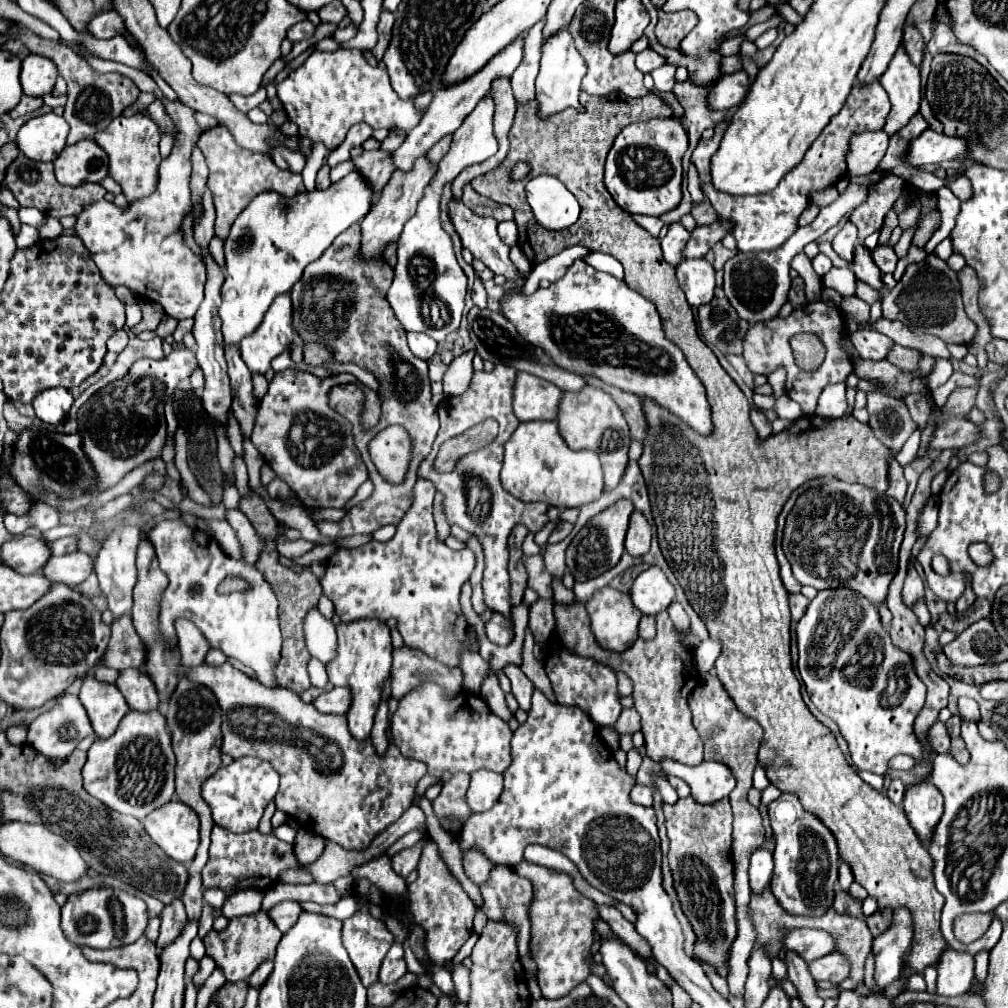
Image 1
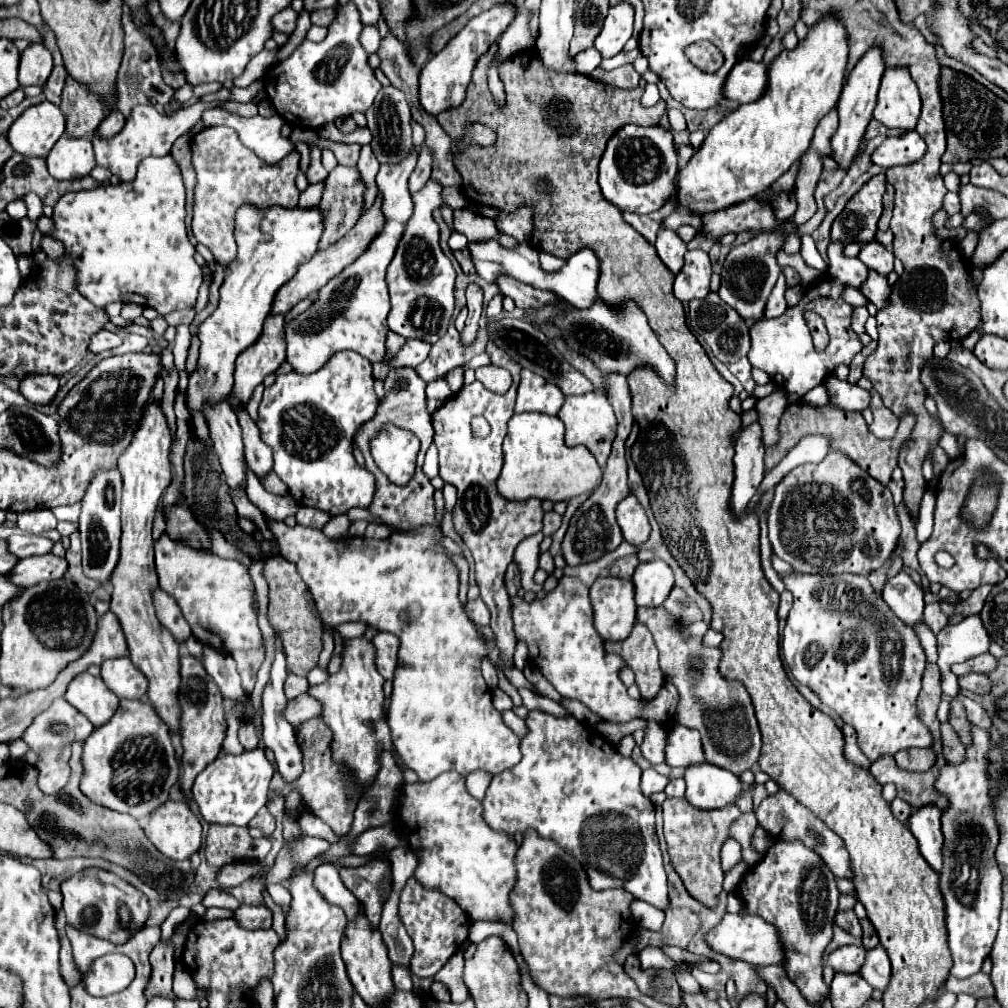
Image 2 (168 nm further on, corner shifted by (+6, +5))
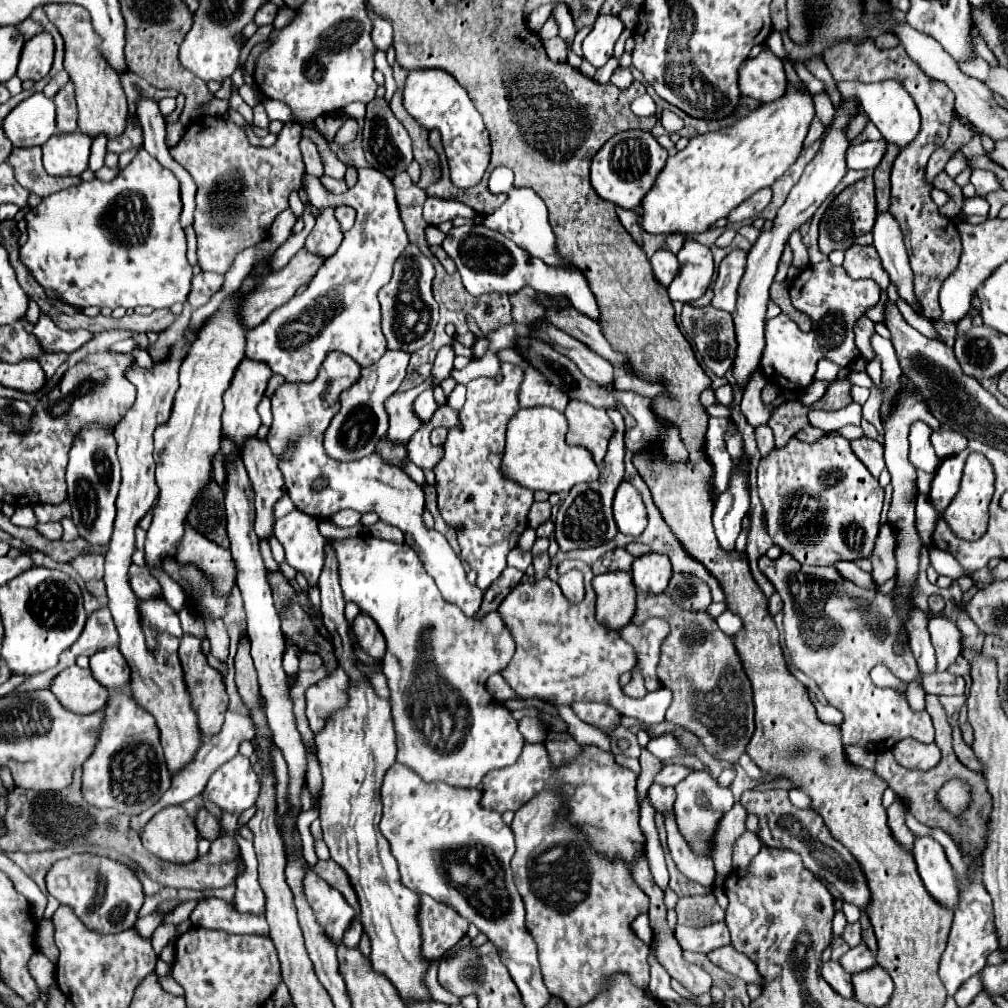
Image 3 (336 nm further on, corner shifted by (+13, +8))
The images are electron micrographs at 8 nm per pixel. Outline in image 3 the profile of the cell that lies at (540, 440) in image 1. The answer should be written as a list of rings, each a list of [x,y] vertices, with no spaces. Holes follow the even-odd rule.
[[[525,408],[519,410],[507,428],[507,446],[503,456],[503,474],[513,482],[529,490],[569,492],[575,484],[591,482],[599,478],[599,468],[595,466],[591,452],[581,446],[569,446],[565,442],[567,418],[553,408]]]

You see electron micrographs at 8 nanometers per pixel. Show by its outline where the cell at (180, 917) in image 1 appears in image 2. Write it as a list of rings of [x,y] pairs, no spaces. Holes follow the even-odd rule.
[[[174,927],[172,939],[170,941],[158,941],[154,951],[150,953],[150,963],[152,963],[152,979],[146,989],[146,997],[150,999],[152,995],[166,995],[174,997],[172,993],[172,973],[174,973],[174,951],[182,947],[186,941],[184,931]]]

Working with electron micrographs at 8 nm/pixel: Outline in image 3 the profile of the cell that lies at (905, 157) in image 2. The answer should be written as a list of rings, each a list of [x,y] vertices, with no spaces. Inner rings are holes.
[[[881,138],[877,142],[863,142],[863,144],[851,144],[845,152],[845,162],[847,168],[853,170],[865,170],[865,168],[875,168],[883,154],[885,154],[887,142]]]

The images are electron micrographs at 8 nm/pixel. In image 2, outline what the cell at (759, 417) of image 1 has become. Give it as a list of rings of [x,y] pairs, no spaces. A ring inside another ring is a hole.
[[[758,421],[744,427],[736,439],[736,479],[732,491],[734,513],[742,513],[764,479],[764,443]]]

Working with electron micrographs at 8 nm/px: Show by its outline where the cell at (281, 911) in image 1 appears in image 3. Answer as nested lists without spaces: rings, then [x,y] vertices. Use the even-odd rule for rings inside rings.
[[[207,898],[201,900],[191,912],[193,926],[225,930],[229,934],[261,934],[267,936],[267,920],[263,916],[251,916],[237,912],[229,902]]]

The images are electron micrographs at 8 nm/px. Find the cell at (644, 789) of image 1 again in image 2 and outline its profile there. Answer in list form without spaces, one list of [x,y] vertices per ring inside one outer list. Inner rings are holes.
[[[646,769],[646,771],[642,771],[640,789],[642,789],[644,795],[650,797],[650,795],[654,795],[654,793],[658,793],[658,791],[664,791],[666,783],[668,783],[668,777],[656,773],[654,769]]]

